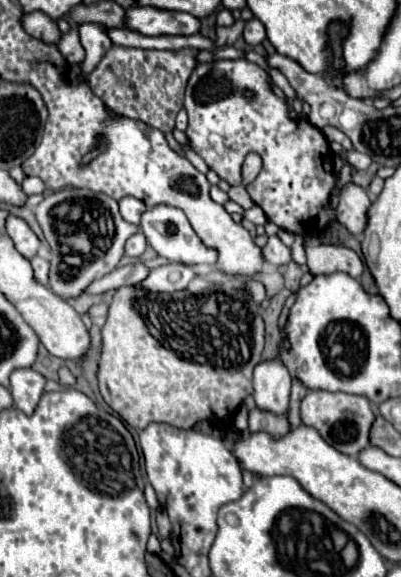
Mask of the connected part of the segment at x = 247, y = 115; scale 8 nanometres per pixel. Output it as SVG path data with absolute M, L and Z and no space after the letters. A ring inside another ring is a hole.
M215 59L211 63L199 63L187 83L185 91L185 109L189 115L189 127L187 137L191 141L191 147L197 155L205 159L209 169L213 169L223 181L229 185L241 185L243 175L243 159L247 153L259 153L263 159L263 169L257 175L253 183L247 185L247 193L251 195L253 203L259 205L267 219L279 225L281 229L305 237L319 235L331 221L335 221L335 211L331 207L331 191L335 189L337 181L331 173L331 159L333 151L329 149L329 141L323 137L323 133L313 127L311 123L303 119L291 119L285 99L277 97L269 85L267 85L267 71L259 67L257 63L251 63L247 59ZM251 91L251 97L245 93Z

